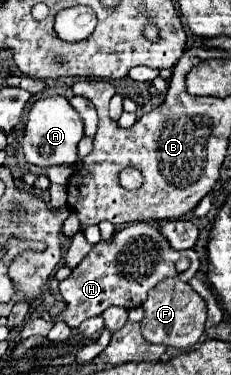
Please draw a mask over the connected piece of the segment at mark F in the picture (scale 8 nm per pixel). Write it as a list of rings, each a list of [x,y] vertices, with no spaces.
[[[179,277],[157,283],[149,291],[143,303],[143,309],[145,309],[145,317],[141,321],[141,333],[149,343],[161,343],[167,347],[187,349],[187,347],[193,347],[203,335],[203,325],[207,319],[207,305],[199,297],[199,293],[193,291],[193,287],[181,281]]]

